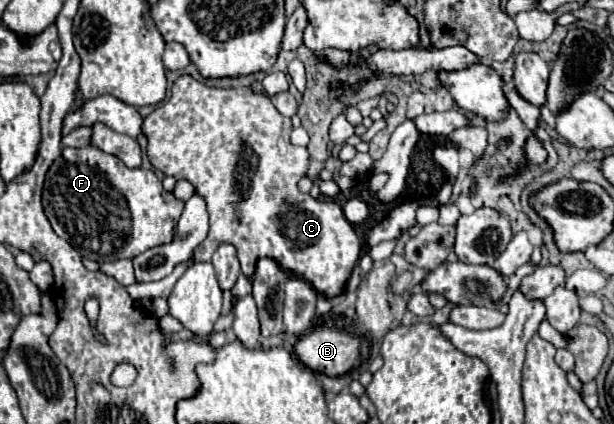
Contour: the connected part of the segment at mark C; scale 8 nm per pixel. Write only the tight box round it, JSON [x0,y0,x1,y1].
[142,75,362,297]

